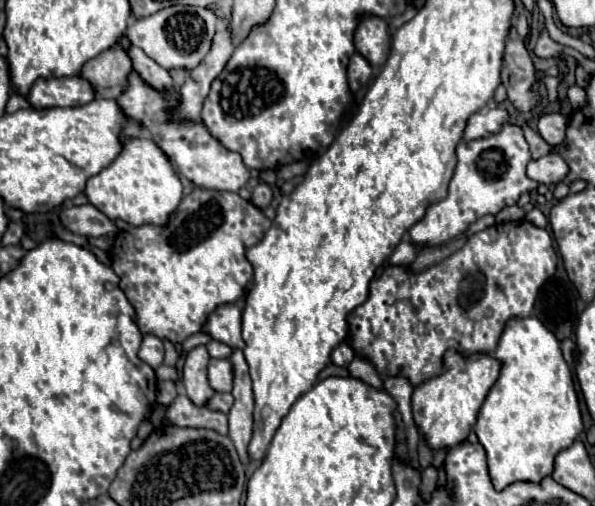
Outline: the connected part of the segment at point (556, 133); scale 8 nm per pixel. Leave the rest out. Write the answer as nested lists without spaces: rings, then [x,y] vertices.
[[[551,113],[551,115],[543,115],[539,117],[537,123],[539,135],[553,147],[563,145],[563,141],[567,139],[567,117],[561,113]]]

